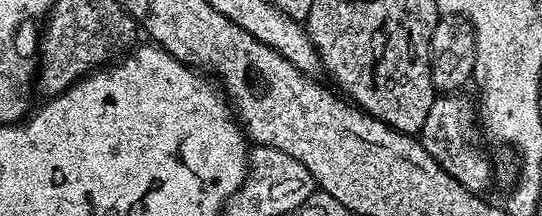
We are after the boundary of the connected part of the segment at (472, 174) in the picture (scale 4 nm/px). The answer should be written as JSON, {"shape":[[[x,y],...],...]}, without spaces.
{"shape":[[[445,93],[434,98],[431,113],[427,113],[427,121],[423,121],[419,138],[423,149],[427,149],[427,153],[435,157],[441,168],[451,173],[451,177],[455,177],[459,185],[463,185],[463,189],[485,193],[493,183],[493,167],[489,164],[488,157],[477,148],[476,129],[479,127],[478,124],[477,127],[475,125],[475,107],[474,104],[472,107],[463,96],[461,93]]]}

